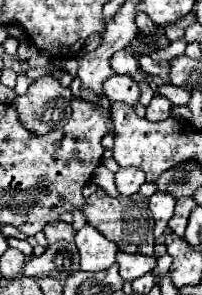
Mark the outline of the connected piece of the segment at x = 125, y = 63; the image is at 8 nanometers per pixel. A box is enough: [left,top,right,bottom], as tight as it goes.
[110,49,139,75]

